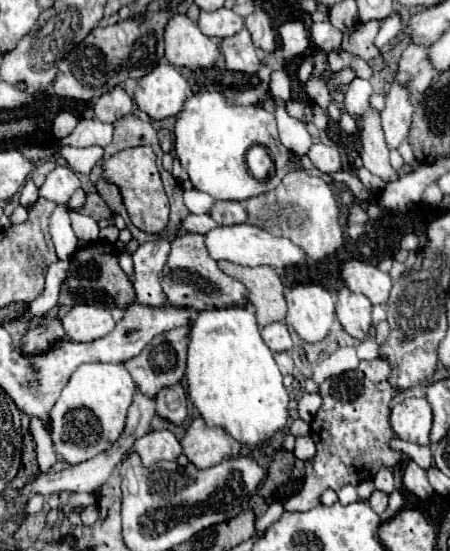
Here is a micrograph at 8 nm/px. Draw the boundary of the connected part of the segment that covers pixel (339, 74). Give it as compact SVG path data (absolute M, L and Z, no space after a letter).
M343 67L339 71L333 71L331 77L329 77L329 89L331 89L331 101L339 107L341 113L347 113L345 109L345 93L347 93L347 87L351 85L351 81L355 79L355 71L351 67Z

